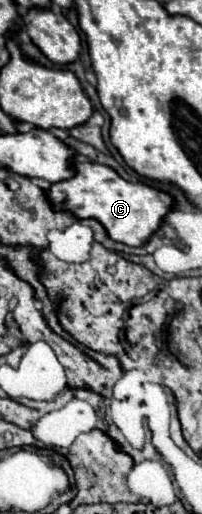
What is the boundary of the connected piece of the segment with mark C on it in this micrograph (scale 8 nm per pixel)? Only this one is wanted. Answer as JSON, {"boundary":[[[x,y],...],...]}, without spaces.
{"boundary":[[[73,162],[73,176],[69,180],[51,184],[47,198],[55,210],[67,210],[79,220],[93,218],[103,224],[107,236],[127,246],[141,246],[159,228],[163,216],[173,208],[173,198],[147,184],[123,180],[113,168],[97,162]]]}

